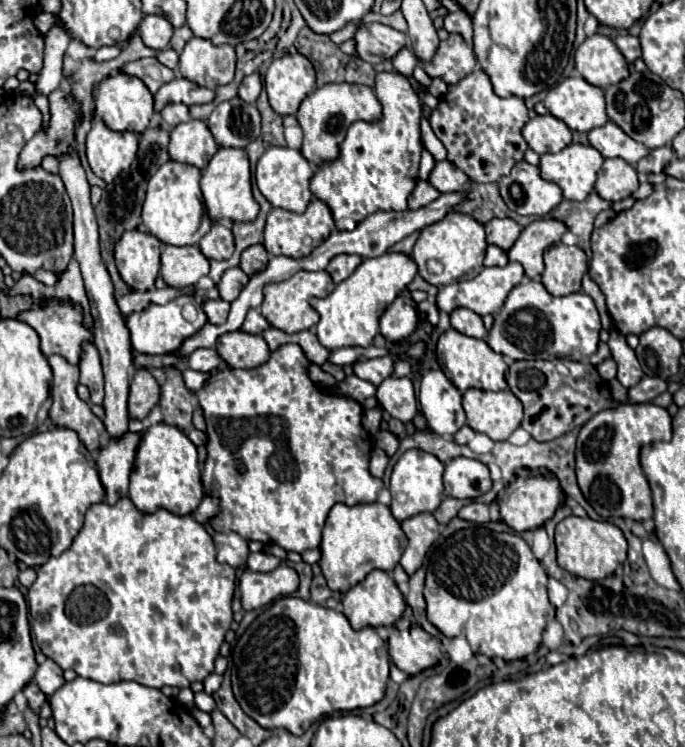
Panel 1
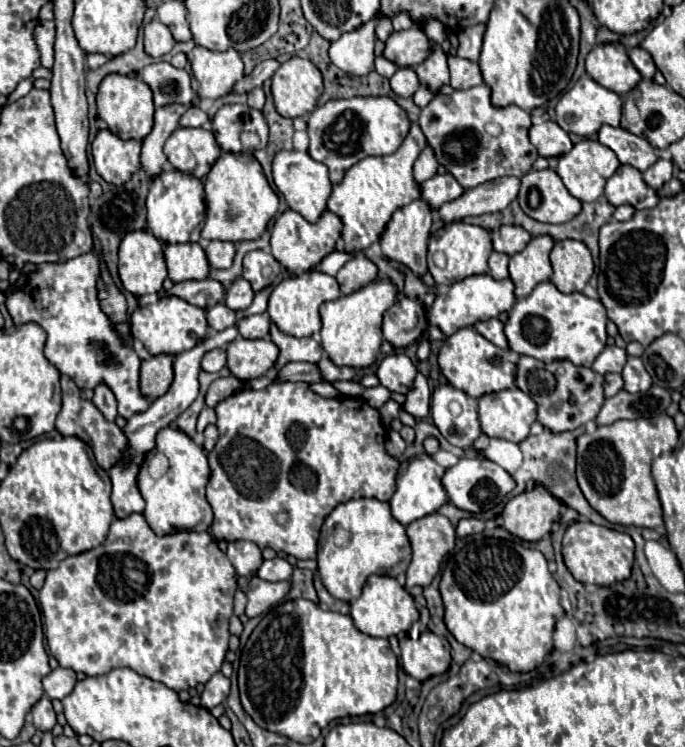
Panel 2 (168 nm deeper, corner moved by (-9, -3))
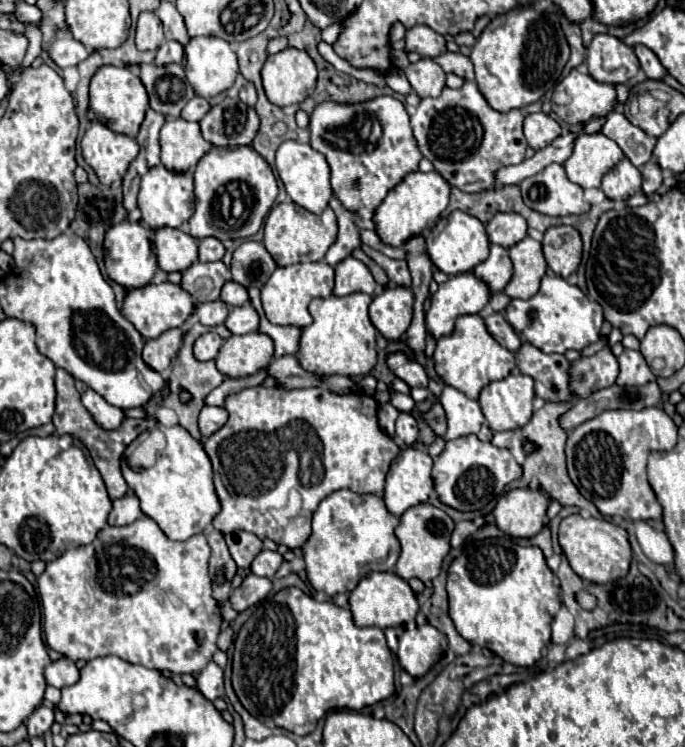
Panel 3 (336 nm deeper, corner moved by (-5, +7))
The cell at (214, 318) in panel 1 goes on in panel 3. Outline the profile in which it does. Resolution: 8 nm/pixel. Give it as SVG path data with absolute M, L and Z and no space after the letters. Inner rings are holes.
M211 301L211 303L201 303L197 305L197 317L203 325L209 325L209 327L215 327L215 325L223 325L227 315L229 315L229 309L223 301Z

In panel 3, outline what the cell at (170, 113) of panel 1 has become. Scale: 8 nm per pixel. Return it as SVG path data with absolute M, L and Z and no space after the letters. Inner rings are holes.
M193 97L181 111L181 117L185 121L201 121L205 117L205 113L211 109L209 101L203 97Z

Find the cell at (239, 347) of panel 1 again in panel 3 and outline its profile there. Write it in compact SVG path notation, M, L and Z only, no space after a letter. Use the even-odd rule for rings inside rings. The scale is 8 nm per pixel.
M259 331L231 335L215 359L217 369L231 379L249 377L265 369L273 359L273 341Z

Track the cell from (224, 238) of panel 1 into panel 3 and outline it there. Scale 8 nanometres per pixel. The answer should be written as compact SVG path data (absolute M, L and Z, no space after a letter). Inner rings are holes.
M207 237L199 241L199 261L217 261L225 253L225 247L221 241Z

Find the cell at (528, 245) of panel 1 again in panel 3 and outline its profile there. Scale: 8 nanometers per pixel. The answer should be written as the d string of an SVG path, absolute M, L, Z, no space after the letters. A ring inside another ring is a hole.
M529 235L509 249L513 261L513 279L505 287L505 293L513 299L529 299L537 293L539 281L547 271L547 263L541 251L541 243Z

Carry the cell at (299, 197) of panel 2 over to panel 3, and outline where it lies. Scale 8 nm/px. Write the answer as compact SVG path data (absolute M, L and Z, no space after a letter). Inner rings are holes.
M285 141L277 149L275 167L277 167L279 177L285 185L285 191L293 199L293 203L297 203L299 207L303 207L311 213L323 213L323 209L329 205L329 201L333 197L333 189L329 183L329 165L319 151L315 151L311 145L299 143L299 141Z

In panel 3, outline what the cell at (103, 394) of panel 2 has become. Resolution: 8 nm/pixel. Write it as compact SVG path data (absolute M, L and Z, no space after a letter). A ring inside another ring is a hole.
M87 389L83 393L83 405L93 415L95 423L107 431L119 429L119 425L125 419L125 413L113 405L109 405L99 393L93 393L93 389Z

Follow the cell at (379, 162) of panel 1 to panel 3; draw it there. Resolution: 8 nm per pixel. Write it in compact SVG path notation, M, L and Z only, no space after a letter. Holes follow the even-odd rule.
M333 197L329 205L331 205L331 209L335 211L337 223L339 223L337 241L331 245L331 249L329 249L327 255L325 255L327 263L333 267L333 265L337 265L339 261L343 261L345 257L349 257L351 251L361 245L361 239L359 239L359 229L357 229L357 225L355 225L353 213L349 213L349 211L341 205L341 201L337 201L337 197Z

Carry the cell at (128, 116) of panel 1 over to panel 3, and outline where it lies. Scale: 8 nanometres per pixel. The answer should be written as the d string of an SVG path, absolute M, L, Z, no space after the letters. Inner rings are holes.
M103 65L91 79L89 107L95 111L97 119L105 123L111 131L135 137L139 131L139 125L143 123L145 111L149 109L149 103L147 103L145 87L141 85L141 79L135 73L131 73L127 67Z

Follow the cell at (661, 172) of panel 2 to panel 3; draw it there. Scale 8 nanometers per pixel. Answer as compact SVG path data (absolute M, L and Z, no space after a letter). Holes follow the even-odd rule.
M649 161L643 169L643 193L649 197L653 193L657 193L657 189L661 187L661 181L663 181L663 175L661 175L661 169L657 169L657 163Z

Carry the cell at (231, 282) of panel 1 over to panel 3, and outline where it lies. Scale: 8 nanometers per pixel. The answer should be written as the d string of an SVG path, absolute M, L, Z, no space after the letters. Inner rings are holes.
M227 281L221 289L221 297L219 297L223 303L227 303L229 307L237 307L237 305L243 305L249 301L249 295L247 295L247 289L243 285L237 285L235 281Z

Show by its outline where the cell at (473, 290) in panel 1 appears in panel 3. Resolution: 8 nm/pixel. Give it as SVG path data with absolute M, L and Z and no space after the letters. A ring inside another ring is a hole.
M461 273L451 277L449 281L439 285L439 291L431 297L431 307L425 313L425 323L427 323L427 331L439 339L445 335L451 335L455 329L455 319L459 315L467 315L467 313L479 313L487 303L489 303L489 289L483 281L475 279L473 273Z

